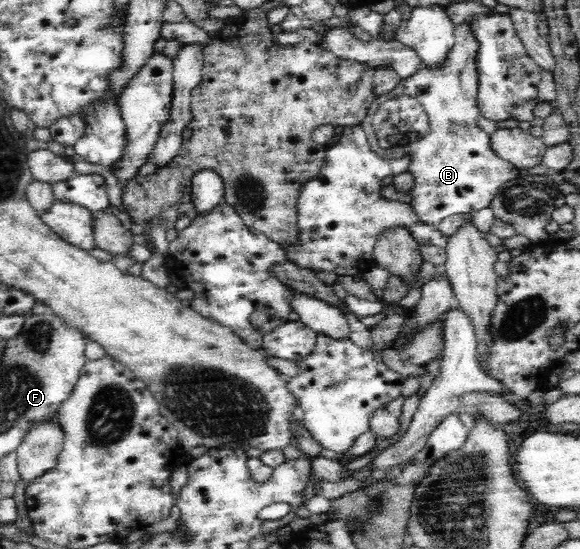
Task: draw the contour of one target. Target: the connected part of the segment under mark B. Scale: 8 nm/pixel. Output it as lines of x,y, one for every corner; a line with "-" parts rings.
465,20
465,22
456,26
454,32
455,42
453,48
449,50
447,62
443,62
441,66
427,67
413,76
401,79
393,90
386,92
384,95
376,96
375,100
369,105
367,116
362,120
370,147
377,152
380,142
374,131
372,120
380,104
390,98
407,95
417,99
427,111
427,115
429,115
429,134
421,138
421,144
419,144
417,152
410,155
411,162
409,162
408,171
415,177
412,190
409,191
412,197
409,205
411,205
411,210
415,212
417,218
428,225
438,225
445,217
451,215
473,214
478,210
490,207
491,202
498,194
499,187
508,180
519,177
520,172
520,169
515,165
503,160
503,158
497,156
495,151
491,150
490,134
477,125
477,118
481,116
479,107
476,104
476,91
479,88
476,54
479,51
479,46
475,40
475,35
471,32
471,26
467,25
467,22
469,20

